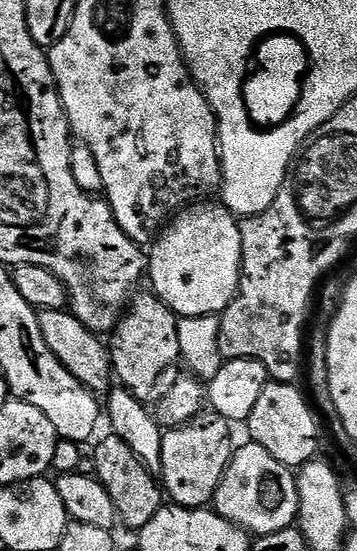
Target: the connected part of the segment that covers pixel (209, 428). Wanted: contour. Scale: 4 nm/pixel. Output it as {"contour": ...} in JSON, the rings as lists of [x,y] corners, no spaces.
{"contour":[[[202,413],[182,426],[165,431],[159,479],[164,494],[168,498],[170,495],[176,506],[205,509],[212,504],[219,481],[235,450],[229,431],[231,425],[228,421],[212,413]]]}

